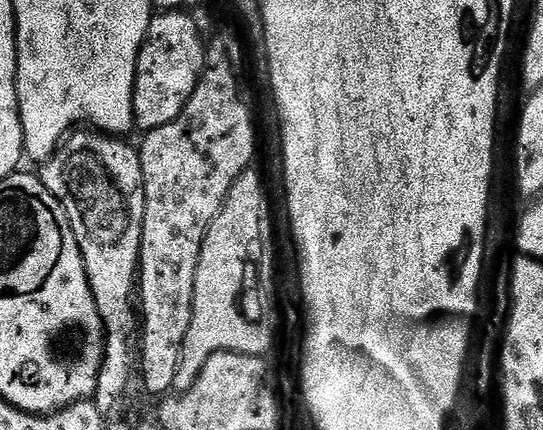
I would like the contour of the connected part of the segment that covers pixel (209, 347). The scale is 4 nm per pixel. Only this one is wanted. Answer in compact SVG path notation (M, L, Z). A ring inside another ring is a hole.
M256 170L243 172L234 182L234 186L230 186L224 205L220 208L212 225L208 227L208 233L202 242L202 254L198 258L198 270L194 274L194 302L190 330L182 346L180 365L176 374L177 385L191 384L196 379L200 367L209 357L218 352L224 352L224 346L236 346L234 334L236 334L236 320L240 314L238 314L238 308L234 306L234 300L240 290L242 278L256 278L256 260L260 260L260 240L256 240L256 236L260 236L260 212L270 212L270 202L264 197L264 184L260 181Z

